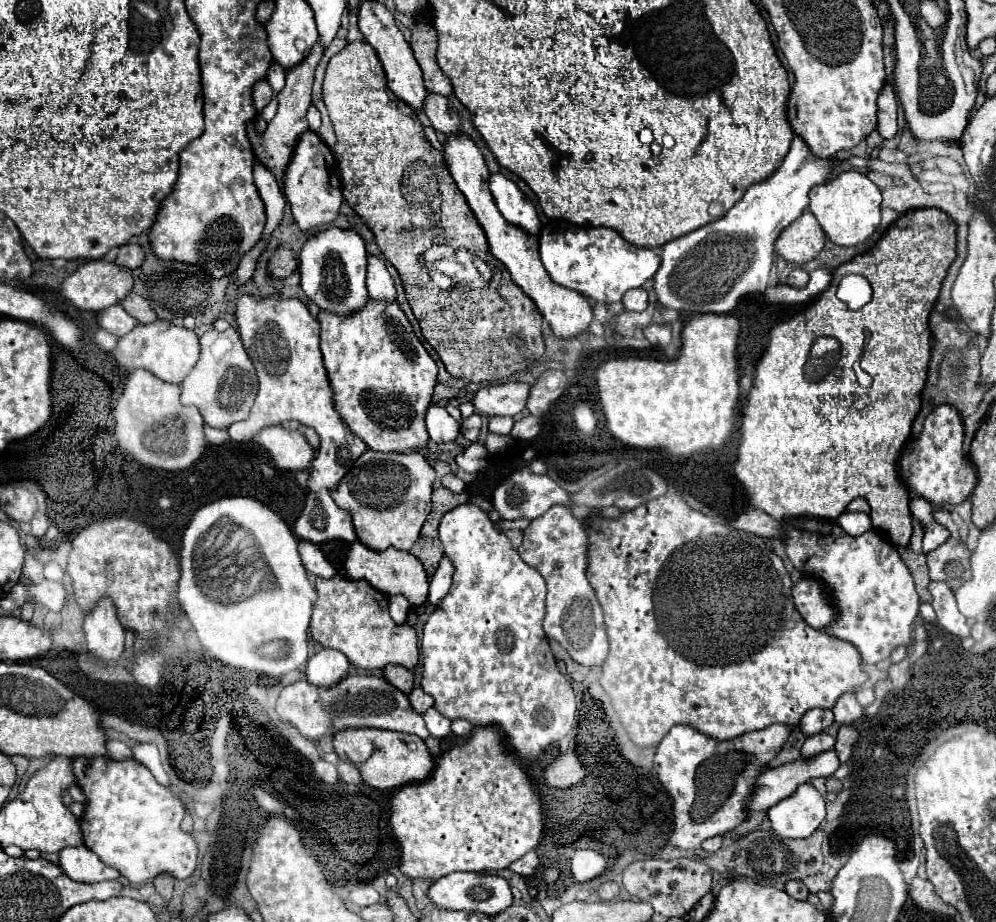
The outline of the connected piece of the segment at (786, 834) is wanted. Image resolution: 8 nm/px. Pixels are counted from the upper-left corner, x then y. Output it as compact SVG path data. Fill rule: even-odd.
M811 785L797 787L793 797L785 797L767 811L771 829L781 839L809 837L825 819L825 799Z

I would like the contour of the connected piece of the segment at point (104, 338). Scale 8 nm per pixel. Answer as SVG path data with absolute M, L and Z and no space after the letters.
M99 329L99 331L95 333L95 337L93 337L93 341L95 341L101 349L105 349L105 351L113 351L113 347L117 347L117 339L119 339L119 337L115 337L113 333L109 333L109 331L105 331L105 329Z

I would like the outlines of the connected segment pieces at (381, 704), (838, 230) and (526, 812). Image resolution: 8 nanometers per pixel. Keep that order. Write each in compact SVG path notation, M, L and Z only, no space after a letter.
M347 675L347 679L337 683L337 687L313 687L311 683L305 683L305 677L301 677L287 685L277 701L285 707L285 715L281 715L279 721L293 725L303 737L309 737L315 743L325 735L333 737L337 731L357 727L413 733L421 739L429 737L423 715L413 711L407 695L377 675Z
M843 171L829 183L817 185L809 193L809 209L817 217L825 235L843 247L855 247L865 243L881 223L881 191L879 187L859 171Z
M483 727L463 747L443 753L429 779L393 793L391 829L401 845L401 871L411 879L439 879L451 871L509 867L537 847L543 815L521 763L509 755L499 731Z

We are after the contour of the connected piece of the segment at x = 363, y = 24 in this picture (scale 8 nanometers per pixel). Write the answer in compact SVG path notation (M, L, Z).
M363 1L361 7L359 7L359 29L365 35L365 41L377 51L377 55L379 55L379 59L383 63L387 81L389 81L389 89L395 93L395 97L401 99L403 103L407 103L417 113L423 113L423 105L425 105L425 99L427 99L427 89L423 85L421 69L415 63L411 45L405 41L403 33L397 29L393 13L381 3Z

